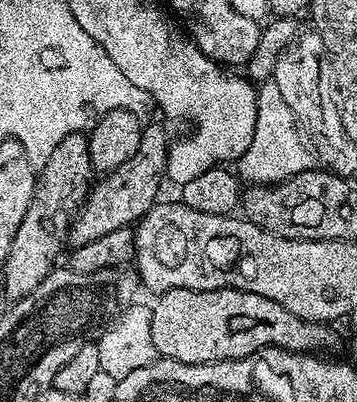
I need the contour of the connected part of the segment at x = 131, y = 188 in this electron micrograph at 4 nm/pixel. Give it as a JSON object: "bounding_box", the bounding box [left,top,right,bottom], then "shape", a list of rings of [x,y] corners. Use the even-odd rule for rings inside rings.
{"bounding_box":[67,125,170,246],"shape":[[[144,125],[144,138],[138,142],[138,151],[126,159],[111,173],[103,174],[100,182],[92,189],[92,194],[84,201],[84,206],[75,210],[67,230],[67,240],[73,246],[94,243],[94,239],[102,239],[102,235],[110,235],[110,231],[118,231],[135,226],[136,222],[157,204],[160,184],[165,184],[168,167],[168,146],[170,136],[160,125]]]}

